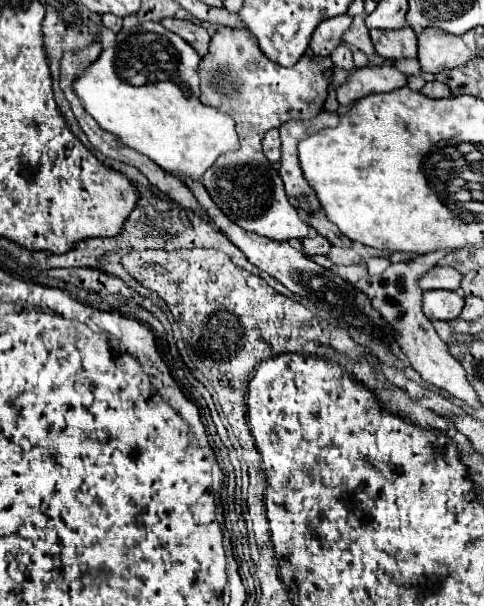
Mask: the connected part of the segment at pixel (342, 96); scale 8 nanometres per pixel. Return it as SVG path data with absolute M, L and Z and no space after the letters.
M394 65L354 69L354 71L350 71L348 81L338 89L338 103L348 105L370 93L400 89L406 85L406 79L408 77Z

